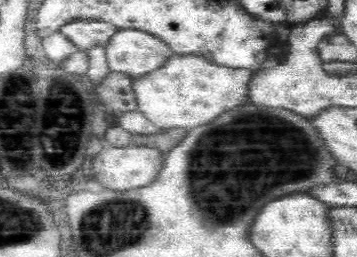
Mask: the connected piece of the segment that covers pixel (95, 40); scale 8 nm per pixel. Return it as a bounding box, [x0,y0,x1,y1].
[60,20,120,52]

